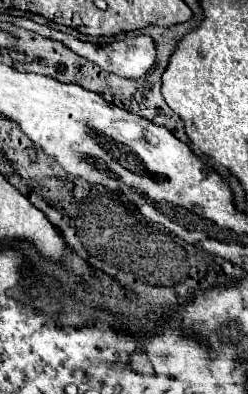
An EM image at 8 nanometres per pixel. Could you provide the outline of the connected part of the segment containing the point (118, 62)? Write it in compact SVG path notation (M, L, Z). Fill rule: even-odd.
M39 26L39 30L41 30L41 34L45 38L53 38L53 40L63 42L67 48L77 52L77 56L81 56L81 58L97 64L101 70L117 74L121 78L141 78L141 76L145 76L149 72L149 68L155 62L155 42L145 34L129 36L125 40L115 40L115 42L109 42L109 44L89 44L89 42L81 42L81 40L69 36L69 34L61 34L57 30L51 30L47 26Z

